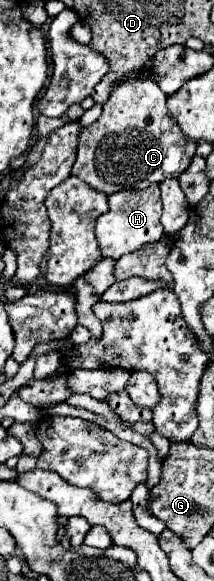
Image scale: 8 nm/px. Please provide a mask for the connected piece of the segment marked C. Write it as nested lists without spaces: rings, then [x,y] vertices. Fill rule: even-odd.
[[[132,79],[114,89],[100,119],[82,129],[72,175],[106,195],[122,189],[146,189],[162,179],[180,177],[196,155],[196,147],[198,143],[186,139],[174,123],[162,89],[150,79]]]

